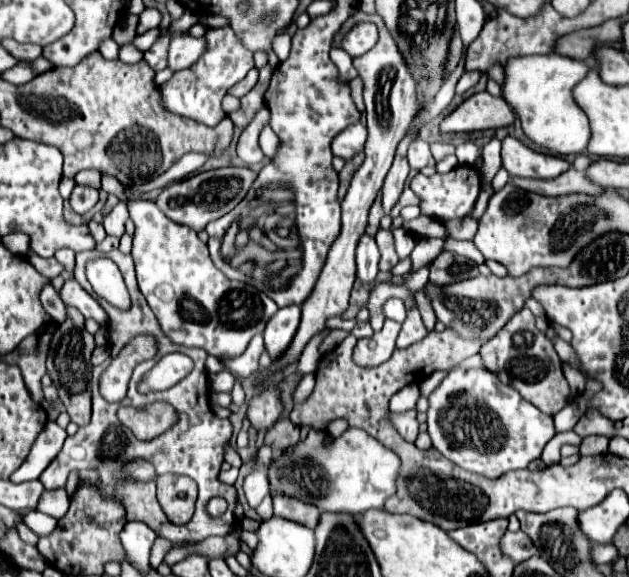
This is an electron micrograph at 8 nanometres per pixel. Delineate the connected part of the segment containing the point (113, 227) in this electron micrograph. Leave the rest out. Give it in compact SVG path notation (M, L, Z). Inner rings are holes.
M120 201L110 213L108 213L108 217L104 219L104 229L106 229L106 233L108 235L122 235L124 233L124 223L126 223L126 219L128 219L128 209L126 209L126 203L124 201Z

